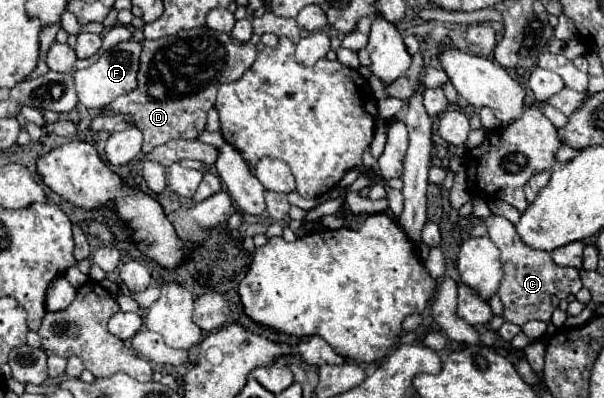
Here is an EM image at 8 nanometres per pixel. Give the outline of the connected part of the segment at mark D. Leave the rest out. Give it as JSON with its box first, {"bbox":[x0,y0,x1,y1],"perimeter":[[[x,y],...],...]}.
{"bbox":[105,26,257,152],"perimeter":[[[207,26],[201,28],[191,28],[191,30],[181,30],[173,36],[157,38],[157,40],[141,40],[143,44],[143,54],[141,54],[141,64],[139,64],[139,74],[137,74],[137,88],[125,96],[115,98],[111,106],[105,106],[105,114],[129,114],[133,116],[135,126],[143,132],[145,142],[143,142],[143,152],[151,152],[155,146],[161,146],[173,138],[185,138],[185,140],[195,140],[203,130],[205,130],[205,120],[207,120],[207,110],[215,104],[215,96],[221,84],[235,82],[243,76],[243,72],[255,62],[257,58],[257,48],[251,42],[239,42],[233,40],[229,34],[215,32]]]}

